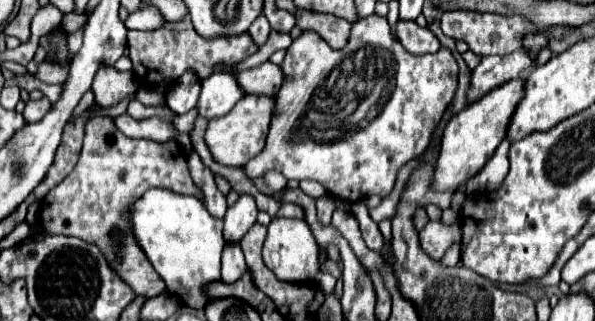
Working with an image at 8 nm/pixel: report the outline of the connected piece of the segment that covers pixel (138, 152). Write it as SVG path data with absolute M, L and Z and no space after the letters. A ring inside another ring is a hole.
M92 117L86 123L84 147L76 167L42 199L38 221L48 235L72 235L98 245L108 265L136 295L156 297L164 293L166 285L134 237L130 205L152 187L166 187L204 201L202 189L198 189L190 177L188 163L178 159L182 159L182 155L176 141L158 143L152 139L130 139L120 133L116 125L108 125L108 117Z

